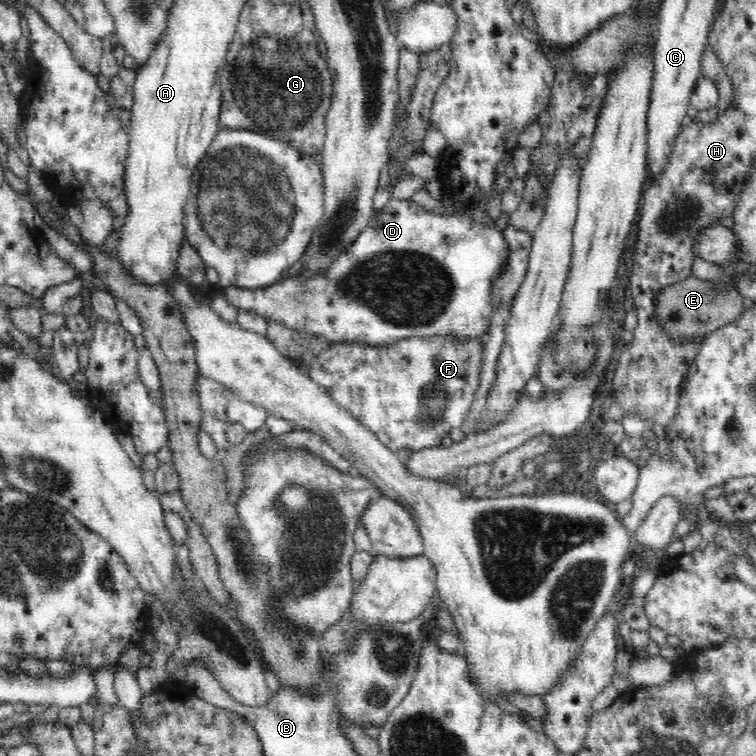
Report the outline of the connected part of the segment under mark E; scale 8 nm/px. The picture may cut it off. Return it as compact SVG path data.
M691 275L662 289L656 296L658 321L675 342L703 340L710 332L730 324L744 309L744 298L730 283L701 280Z

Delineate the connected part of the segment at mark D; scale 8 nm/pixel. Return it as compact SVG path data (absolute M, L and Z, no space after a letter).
M391 198L385 207L380 211L374 211L369 220L369 225L359 234L358 238L338 258L334 260L324 274L312 276L312 278L299 278L299 276L283 278L281 281L270 285L269 287L260 287L257 289L241 289L238 287L222 288L222 295L233 304L237 310L252 311L256 315L266 319L274 319L285 328L292 329L294 332L309 334L309 337L327 340L331 345L336 343L354 343L368 346L391 345L396 341L413 337L444 337L449 335L456 338L460 343L468 343L477 340L487 333L490 327L491 317L495 314L495 308L492 306L492 288L493 282L500 276L502 268L506 263L506 258L510 251L506 248L506 237L503 231L496 227L495 221L487 217L493 225L484 225L475 222L469 215L454 211L454 205L444 207L444 213L432 212L426 210L420 204L408 200Z

